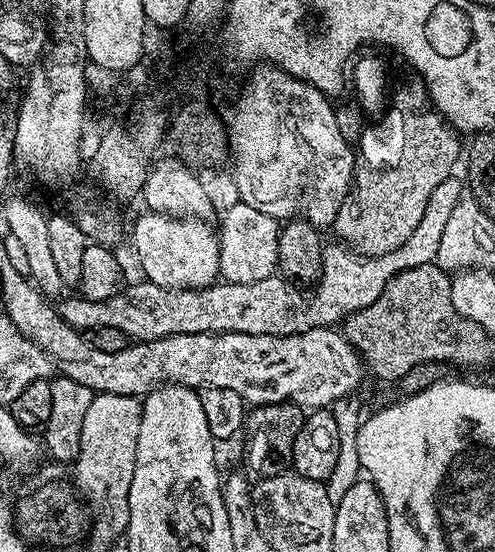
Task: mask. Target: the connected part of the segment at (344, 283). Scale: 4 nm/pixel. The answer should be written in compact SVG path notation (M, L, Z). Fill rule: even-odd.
M457 178L439 182L427 202L427 210L423 210L419 226L415 226L411 238L407 238L399 250L391 250L391 254L361 256L340 242L326 243L321 253L321 274L312 290L302 290L292 279L280 274L247 285L218 282L207 288L164 288L140 282L130 283L122 292L103 302L87 300L80 294L69 294L60 301L62 304L56 305L56 310L62 320L82 334L92 334L98 328L110 328L123 330L126 338L137 342L204 332L294 336L316 328L331 328L374 303L383 294L387 282L400 271L411 270L423 263L434 263L439 238L443 238L443 229L451 218L451 210L455 210L462 198Z

